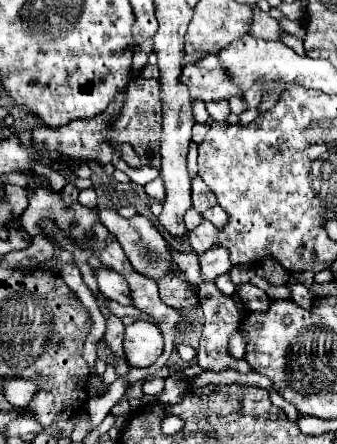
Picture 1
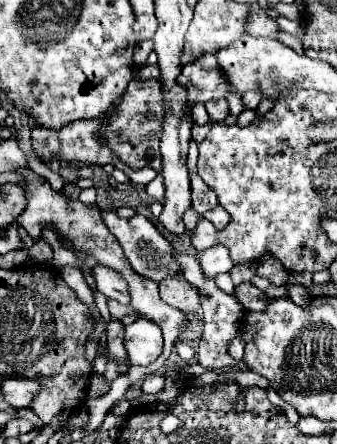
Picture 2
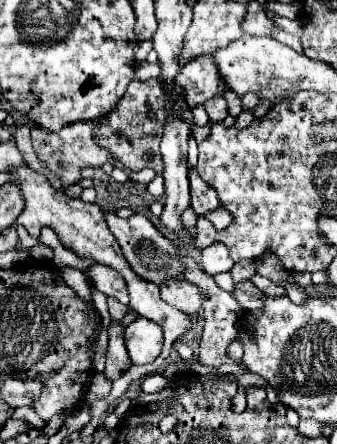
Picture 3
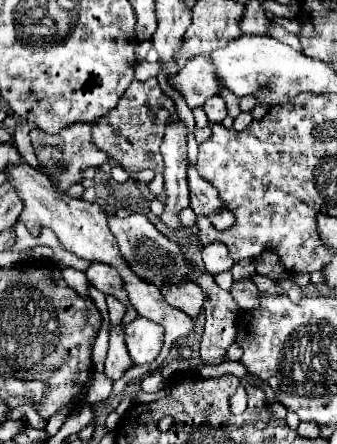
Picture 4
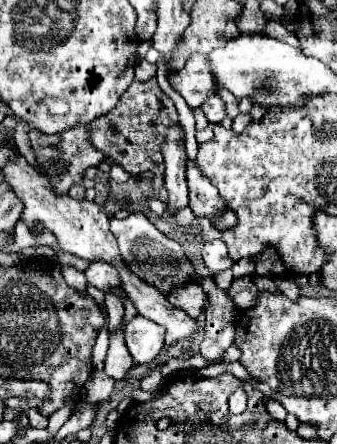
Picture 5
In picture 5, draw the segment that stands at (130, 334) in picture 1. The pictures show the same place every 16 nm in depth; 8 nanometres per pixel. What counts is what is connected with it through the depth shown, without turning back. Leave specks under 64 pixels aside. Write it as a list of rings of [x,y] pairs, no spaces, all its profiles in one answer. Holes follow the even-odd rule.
[[[136,316],[132,322],[128,322],[124,334],[134,364],[152,362],[164,346],[164,328],[144,316]]]

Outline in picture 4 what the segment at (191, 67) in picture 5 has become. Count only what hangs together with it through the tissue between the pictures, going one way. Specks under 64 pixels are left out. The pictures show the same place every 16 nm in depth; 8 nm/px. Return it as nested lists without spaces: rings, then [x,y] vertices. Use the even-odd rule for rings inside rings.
[[[194,56],[186,66],[172,78],[172,86],[182,92],[190,108],[202,106],[210,96],[220,96],[222,84],[212,72],[210,56]]]

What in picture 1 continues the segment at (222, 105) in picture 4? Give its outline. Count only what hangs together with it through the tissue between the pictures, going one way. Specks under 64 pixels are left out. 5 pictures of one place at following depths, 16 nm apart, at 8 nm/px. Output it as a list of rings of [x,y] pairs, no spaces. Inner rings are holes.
[[[226,100],[208,102],[208,104],[206,104],[206,108],[208,108],[208,114],[210,114],[216,122],[224,122],[224,120],[228,118],[228,114],[230,114],[230,106],[228,106],[228,102],[226,102]]]

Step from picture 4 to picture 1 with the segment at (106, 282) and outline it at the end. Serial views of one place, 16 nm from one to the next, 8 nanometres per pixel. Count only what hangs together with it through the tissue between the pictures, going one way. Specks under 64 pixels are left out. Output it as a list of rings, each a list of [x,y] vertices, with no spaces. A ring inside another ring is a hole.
[[[102,268],[102,270],[96,270],[96,278],[98,278],[98,288],[100,292],[108,298],[108,300],[116,300],[124,306],[132,304],[132,298],[130,298],[130,288],[126,284],[126,280],[110,270],[110,268]]]

